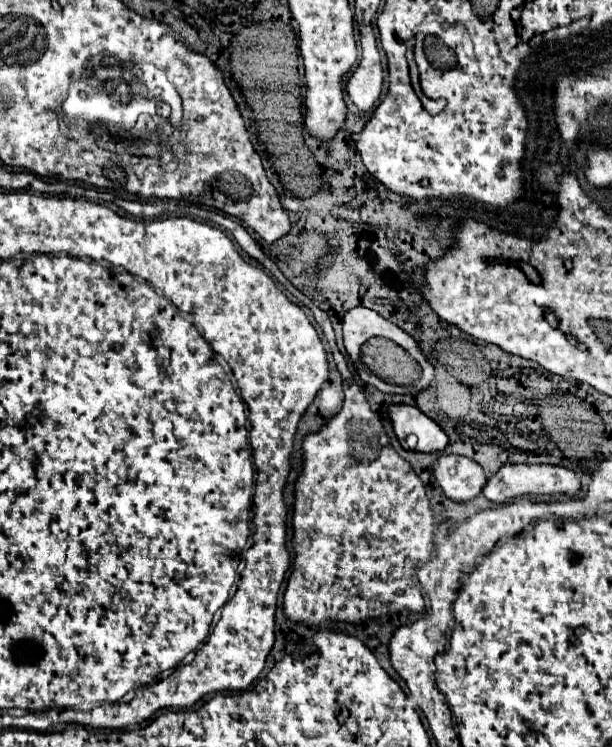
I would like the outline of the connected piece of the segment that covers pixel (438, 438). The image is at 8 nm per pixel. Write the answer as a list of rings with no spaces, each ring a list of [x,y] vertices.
[[[392,405],[390,407],[390,419],[394,425],[394,431],[398,439],[406,439],[410,433],[418,437],[418,451],[432,453],[432,451],[444,451],[450,443],[444,429],[426,417],[418,407],[412,405]]]

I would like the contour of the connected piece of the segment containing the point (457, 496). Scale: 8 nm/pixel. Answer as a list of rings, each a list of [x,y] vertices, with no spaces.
[[[442,455],[438,459],[434,475],[444,495],[456,503],[478,497],[488,483],[482,467],[474,459],[462,455]]]

